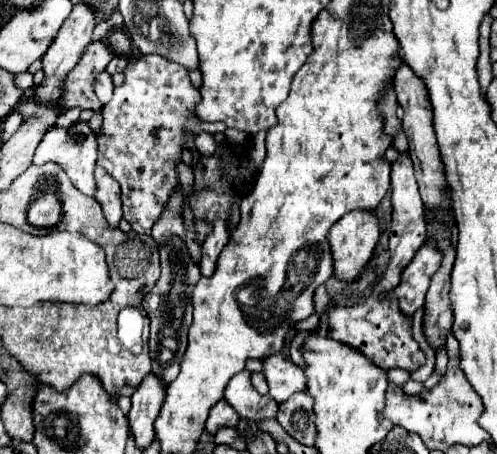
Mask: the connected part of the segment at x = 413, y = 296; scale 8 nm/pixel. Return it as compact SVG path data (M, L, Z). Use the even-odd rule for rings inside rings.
M426 240L424 246L420 246L416 256L412 258L412 262L404 268L398 288L394 288L388 296L398 298L400 310L406 316L412 316L416 310L424 306L430 278L440 268L440 262L440 252L436 250L436 246L432 246L432 242Z

